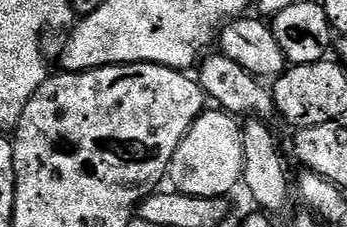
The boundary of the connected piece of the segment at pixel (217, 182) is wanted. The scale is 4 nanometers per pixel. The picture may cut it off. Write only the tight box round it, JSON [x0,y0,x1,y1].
[169,108,245,198]

